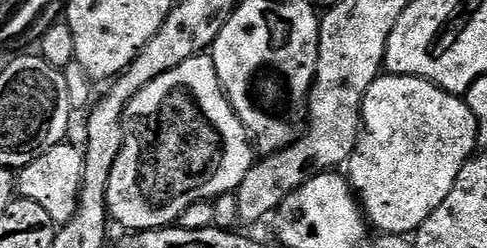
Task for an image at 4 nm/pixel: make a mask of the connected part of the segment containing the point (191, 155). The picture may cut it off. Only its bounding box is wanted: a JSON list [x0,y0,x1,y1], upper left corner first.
[106,55,256,231]

